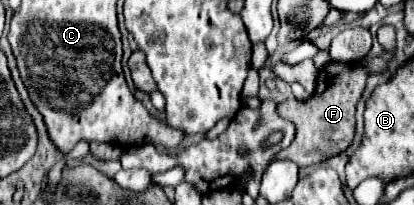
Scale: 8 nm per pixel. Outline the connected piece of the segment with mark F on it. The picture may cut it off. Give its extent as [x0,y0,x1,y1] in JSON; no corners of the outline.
[277,58,385,166]

